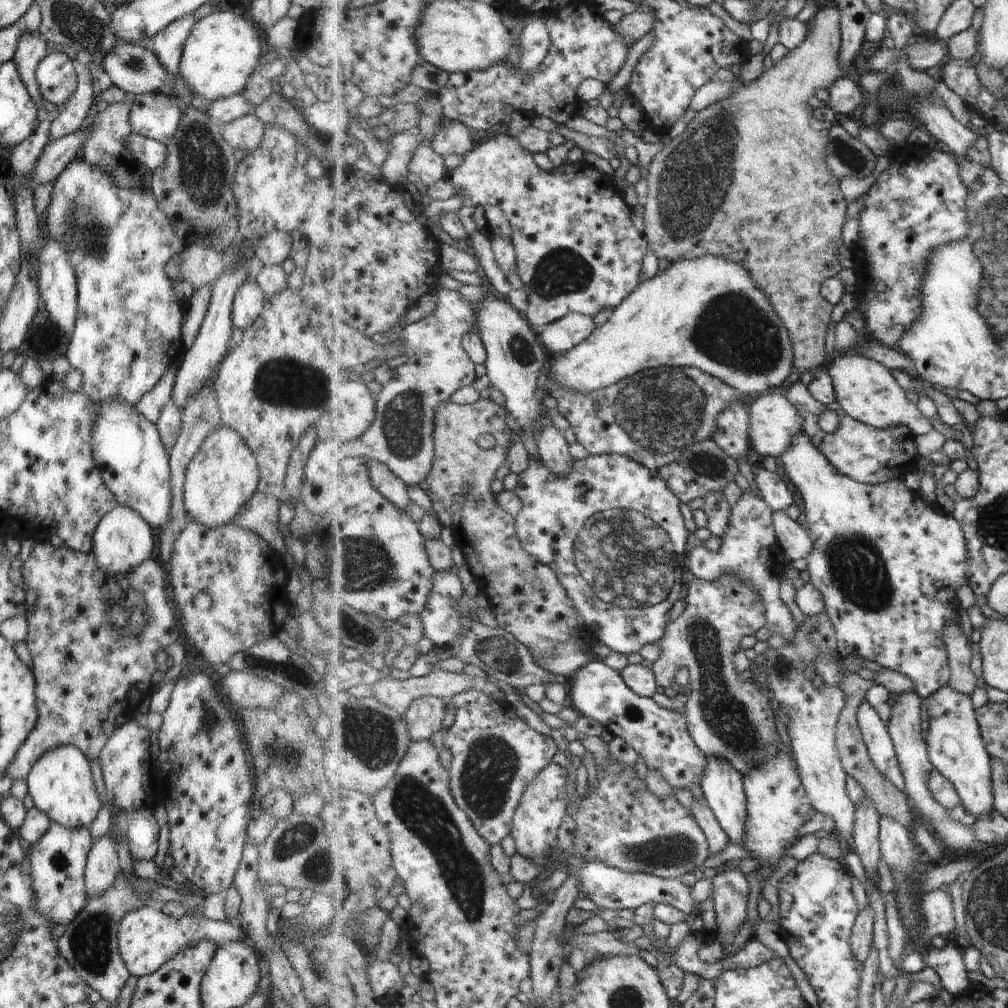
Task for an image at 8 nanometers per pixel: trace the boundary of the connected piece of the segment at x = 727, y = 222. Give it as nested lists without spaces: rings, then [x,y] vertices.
[[[837,5],[825,6],[816,12],[810,20],[812,31],[806,42],[803,42],[795,50],[788,50],[777,64],[773,64],[766,72],[762,73],[749,84],[735,88],[726,98],[722,99],[704,110],[697,111],[694,118],[689,122],[686,129],[675,138],[671,138],[664,149],[654,156],[649,166],[647,176],[647,196],[644,200],[644,231],[642,235],[647,240],[649,249],[657,258],[665,259],[669,263],[683,262],[683,260],[697,260],[707,256],[717,258],[729,258],[739,266],[745,266],[751,272],[757,286],[767,294],[775,312],[786,324],[787,332],[791,338],[792,346],[795,346],[795,366],[802,372],[815,373],[821,369],[821,364],[828,360],[825,338],[827,338],[827,326],[831,322],[833,304],[828,302],[821,294],[821,286],[829,279],[837,277],[841,272],[839,262],[839,248],[844,243],[842,231],[847,222],[848,203],[839,188],[840,180],[837,180],[827,166],[827,142],[829,142],[830,129],[833,124],[821,122],[815,119],[812,111],[807,106],[814,107],[813,102],[815,91],[828,89],[835,84],[837,78],[844,77],[847,69],[842,64],[842,18]]]

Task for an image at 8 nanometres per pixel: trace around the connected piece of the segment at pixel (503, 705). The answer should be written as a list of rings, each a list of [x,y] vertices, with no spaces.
[[[465,690],[448,701],[455,706],[454,723],[444,736],[444,746],[453,752],[451,792],[459,807],[470,816],[471,822],[478,828],[478,834],[491,846],[500,844],[501,840],[511,833],[515,810],[518,810],[525,790],[547,766],[554,763],[555,754],[558,754],[559,749],[553,738],[533,730],[525,720],[517,716],[511,704],[504,700],[497,701],[479,690]]]

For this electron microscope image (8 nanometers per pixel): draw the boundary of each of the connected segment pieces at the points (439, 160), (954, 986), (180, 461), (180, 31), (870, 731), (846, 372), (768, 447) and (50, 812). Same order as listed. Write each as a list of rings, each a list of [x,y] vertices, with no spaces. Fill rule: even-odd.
[[[429,143],[419,146],[419,150],[413,156],[409,171],[427,186],[447,179],[449,172],[445,167],[445,160],[429,146]]]
[[[948,938],[944,948],[931,950],[923,959],[927,967],[938,975],[942,987],[953,998],[967,995],[970,987],[965,960],[963,960],[963,945],[955,939]]]
[[[209,381],[203,382],[203,384],[199,386],[199,390],[195,390],[195,394],[191,394],[191,396],[187,398],[187,402],[183,402],[183,408],[180,409],[180,416],[180,437],[168,452],[168,466],[171,474],[171,478],[169,478],[169,482],[171,482],[171,520],[169,520],[169,524],[165,526],[163,532],[155,533],[159,537],[160,565],[165,568],[165,572],[167,572],[167,562],[171,557],[173,540],[175,540],[177,534],[180,534],[185,529],[185,526],[190,521],[185,512],[183,512],[182,506],[183,482],[187,464],[195,455],[201,442],[203,442],[203,438],[205,438],[211,430],[215,430],[220,422],[219,416],[221,416],[221,414],[219,414],[217,396],[215,396],[215,390],[212,388]]]
[[[193,12],[185,14],[173,22],[169,22],[150,41],[148,47],[159,58],[161,66],[167,68],[171,74],[178,74],[183,44],[195,22],[197,19],[194,18]]]
[[[866,701],[859,706],[857,716],[873,764],[877,766],[877,770],[883,776],[887,776],[899,790],[905,793],[906,779],[899,764],[894,740],[891,739],[888,730],[888,722],[883,722],[881,716],[877,714],[877,710]]]
[[[853,352],[837,357],[825,371],[833,378],[838,403],[852,418],[877,429],[905,427],[914,436],[929,434],[933,430],[926,414],[915,403],[909,402],[905,390],[897,384],[885,364]]]
[[[782,391],[779,394],[777,392],[773,392],[773,394],[763,393],[746,407],[751,422],[751,446],[755,446],[757,453],[764,458],[767,456],[774,459],[780,458],[791,450],[791,446],[795,444],[799,434],[804,433],[805,419]]]
[[[59,745],[58,747],[46,750],[33,763],[24,781],[27,793],[34,802],[34,807],[44,812],[49,817],[50,822],[60,824],[65,828],[70,829],[90,824],[101,808],[101,802],[91,777],[88,759],[73,745]]]

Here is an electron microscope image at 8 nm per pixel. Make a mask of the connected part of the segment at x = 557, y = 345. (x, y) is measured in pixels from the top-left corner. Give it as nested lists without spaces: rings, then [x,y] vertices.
[[[571,313],[559,321],[547,324],[545,328],[539,325],[535,330],[539,330],[538,336],[542,344],[554,357],[585,343],[594,334],[597,325],[593,322],[593,317]]]

